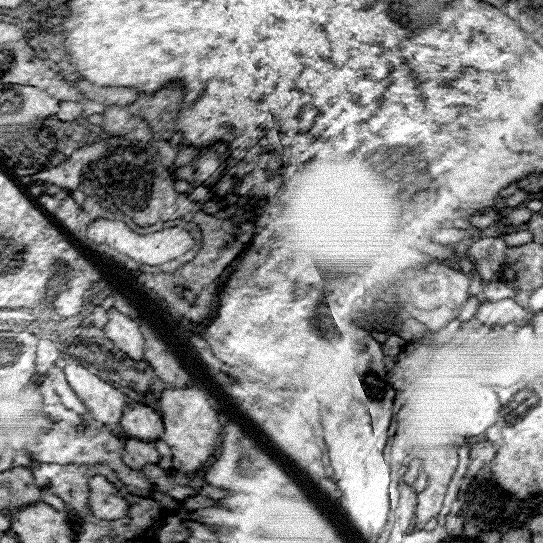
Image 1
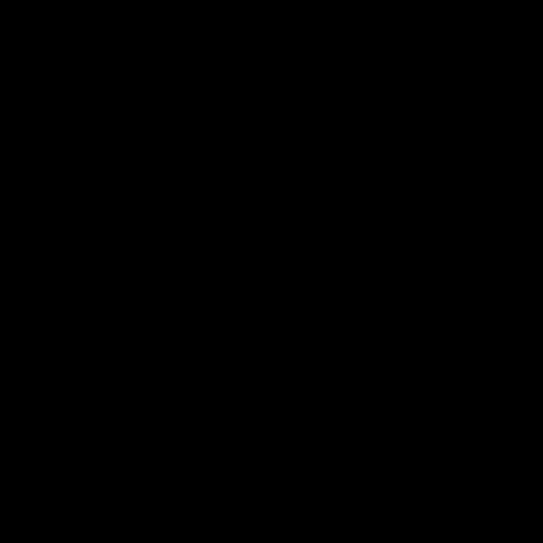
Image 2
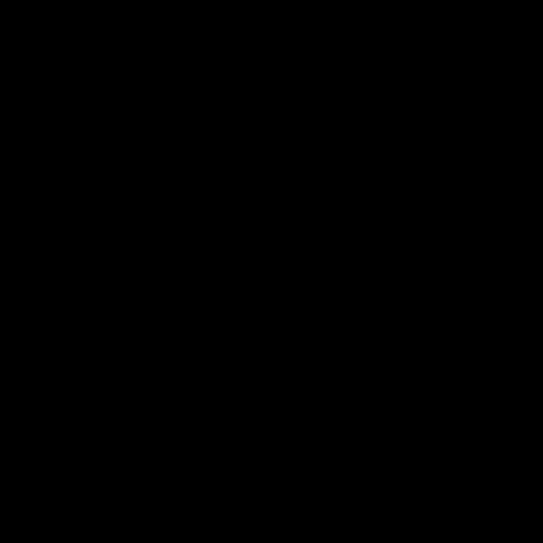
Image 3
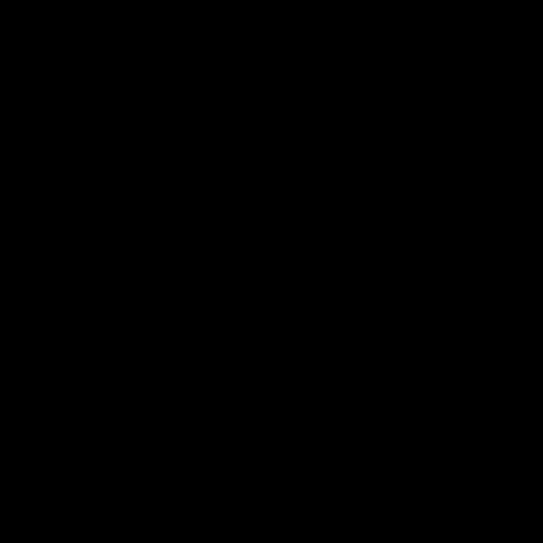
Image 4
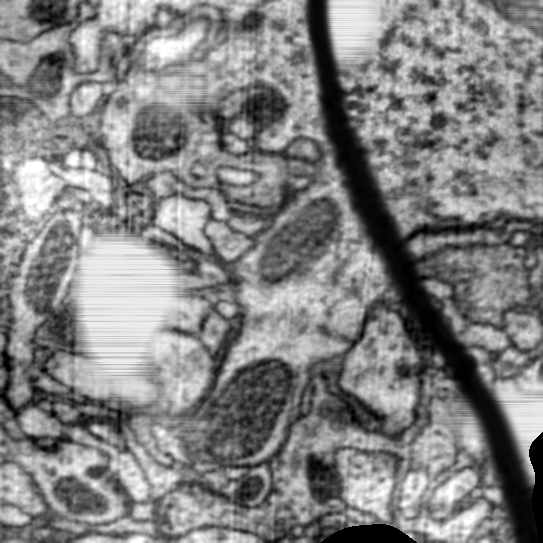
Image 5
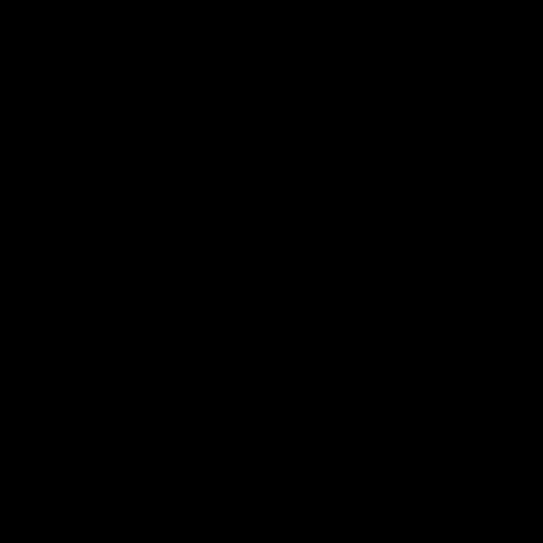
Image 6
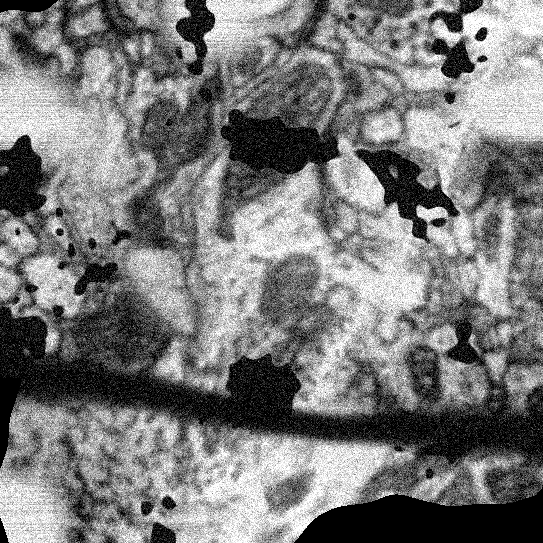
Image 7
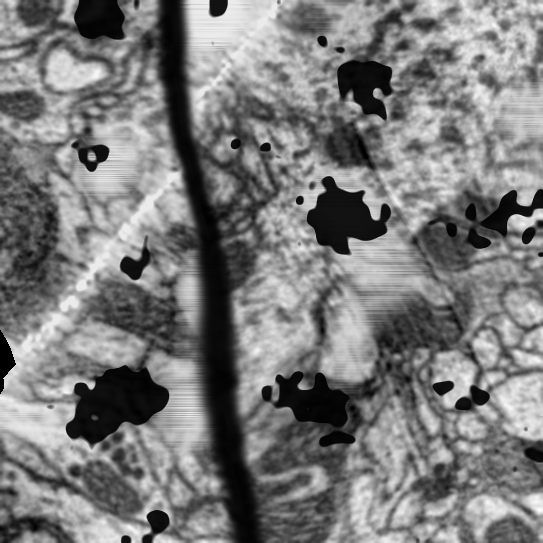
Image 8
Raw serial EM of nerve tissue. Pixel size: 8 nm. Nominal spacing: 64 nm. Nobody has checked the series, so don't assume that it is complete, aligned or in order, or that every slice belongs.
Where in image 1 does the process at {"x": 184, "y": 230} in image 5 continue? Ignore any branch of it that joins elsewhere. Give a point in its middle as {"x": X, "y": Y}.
{"x": 169, "y": 245}

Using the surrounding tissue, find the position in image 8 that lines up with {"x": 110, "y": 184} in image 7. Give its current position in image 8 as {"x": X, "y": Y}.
{"x": 358, "y": 469}

